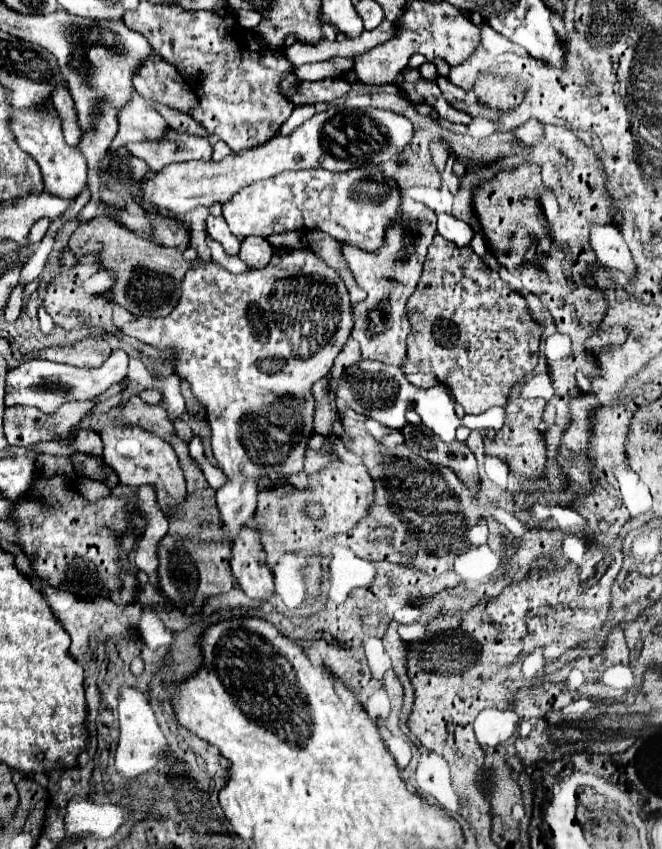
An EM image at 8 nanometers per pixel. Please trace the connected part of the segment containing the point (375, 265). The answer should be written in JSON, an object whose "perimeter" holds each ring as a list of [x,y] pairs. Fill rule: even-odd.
{"perimeter":[[[410,198],[402,200],[402,212],[398,216],[398,228],[390,228],[386,234],[386,248],[382,252],[360,252],[360,248],[342,246],[342,254],[354,274],[356,284],[368,294],[364,302],[356,304],[354,310],[354,328],[352,338],[360,344],[364,360],[378,360],[384,364],[392,364],[402,368],[406,360],[406,336],[410,332],[410,324],[406,320],[406,300],[414,292],[418,284],[418,276],[422,274],[424,256],[428,246],[436,236],[436,214]],[[400,258],[400,270],[392,274],[390,280],[382,280],[378,276],[380,266],[390,266],[392,260]]]}

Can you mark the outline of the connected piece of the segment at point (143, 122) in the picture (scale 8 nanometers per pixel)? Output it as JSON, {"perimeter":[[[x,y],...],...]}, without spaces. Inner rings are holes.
{"perimeter":[[[134,92],[134,98],[130,104],[120,112],[120,130],[112,142],[112,148],[124,146],[128,142],[154,142],[162,140],[166,136],[168,124],[164,118],[154,110],[154,104],[138,92]]]}

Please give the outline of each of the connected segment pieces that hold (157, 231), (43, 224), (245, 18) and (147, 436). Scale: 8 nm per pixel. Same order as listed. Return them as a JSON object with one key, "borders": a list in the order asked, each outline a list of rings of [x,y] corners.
{"borders":[[[[148,214],[148,218],[154,224],[152,242],[158,242],[162,246],[180,246],[190,242],[188,226],[182,220],[170,216],[158,216],[158,214]]],[[[42,218],[42,220],[38,220],[32,228],[30,228],[30,234],[28,234],[28,242],[40,242],[42,240],[42,236],[46,234],[46,230],[48,230],[48,226],[50,226],[51,221],[47,218]]],[[[238,10],[236,16],[238,16],[238,24],[246,30],[252,30],[260,20],[260,16],[254,10]]],[[[106,424],[102,428],[102,442],[104,442],[104,454],[102,454],[104,462],[116,470],[120,482],[130,486],[152,484],[156,490],[160,512],[166,516],[166,520],[174,518],[178,514],[178,506],[186,502],[186,484],[184,484],[182,470],[178,468],[178,458],[172,446],[166,440],[150,432],[144,432],[142,428],[136,428],[136,426],[120,428],[112,424]]]]}

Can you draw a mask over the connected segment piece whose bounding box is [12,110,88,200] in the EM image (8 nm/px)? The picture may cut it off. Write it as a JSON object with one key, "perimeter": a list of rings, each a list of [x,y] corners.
{"perimeter":[[[12,112],[12,130],[16,134],[18,144],[38,162],[44,178],[44,190],[50,192],[56,198],[64,200],[76,200],[84,188],[88,186],[86,182],[86,158],[72,146],[66,144],[62,136],[62,126],[56,116],[40,116],[34,112]]]}

